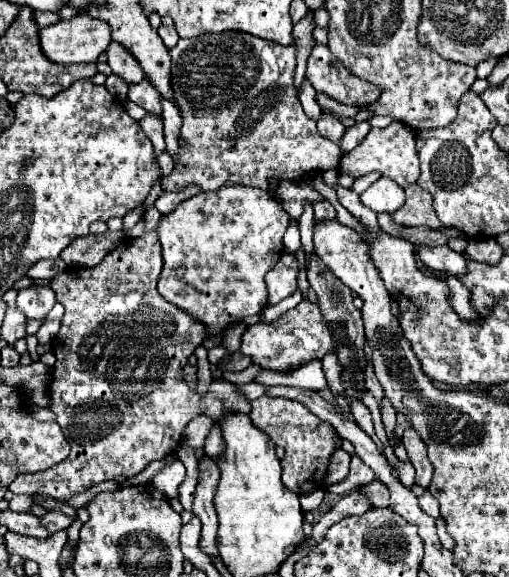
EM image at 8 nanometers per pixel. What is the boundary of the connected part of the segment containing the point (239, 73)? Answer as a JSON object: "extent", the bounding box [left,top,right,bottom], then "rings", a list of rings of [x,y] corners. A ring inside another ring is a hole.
{"extent":[162,32,342,192],"rings":[[[216,32],[216,34],[202,34],[202,36],[190,38],[190,40],[178,40],[178,44],[170,50],[170,56],[172,56],[174,100],[180,106],[180,116],[182,116],[184,124],[182,124],[182,132],[180,132],[180,142],[182,142],[182,146],[180,146],[180,166],[176,166],[172,170],[172,174],[162,180],[164,190],[180,190],[188,184],[196,184],[204,192],[208,192],[208,190],[218,190],[226,182],[268,190],[268,180],[270,178],[300,180],[310,172],[324,172],[324,170],[330,170],[330,168],[338,166],[340,156],[342,156],[340,146],[336,146],[334,142],[330,142],[328,138],[322,138],[318,134],[316,122],[310,120],[304,114],[304,110],[298,102],[296,88],[294,88],[294,68],[296,68],[296,46],[294,44],[292,46],[278,46],[274,42],[266,42],[266,40],[260,40],[260,38],[254,38],[250,34],[242,34],[242,32]]]}

